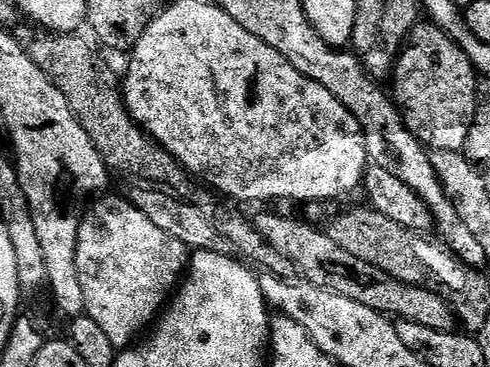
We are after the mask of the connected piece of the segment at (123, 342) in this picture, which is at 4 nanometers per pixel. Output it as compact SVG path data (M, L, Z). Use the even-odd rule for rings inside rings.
M109 195L102 197L107 199L99 198L95 207L87 206L82 215L78 230L78 272L84 289L85 314L96 321L104 333L108 333L108 341L112 341L115 349L126 349L139 338L137 335L146 326L149 328L159 318L160 312L167 306L187 270L188 248L176 241L176 237L168 237L164 229L156 229L156 225L152 225L140 209L130 206L129 198L117 199Z

